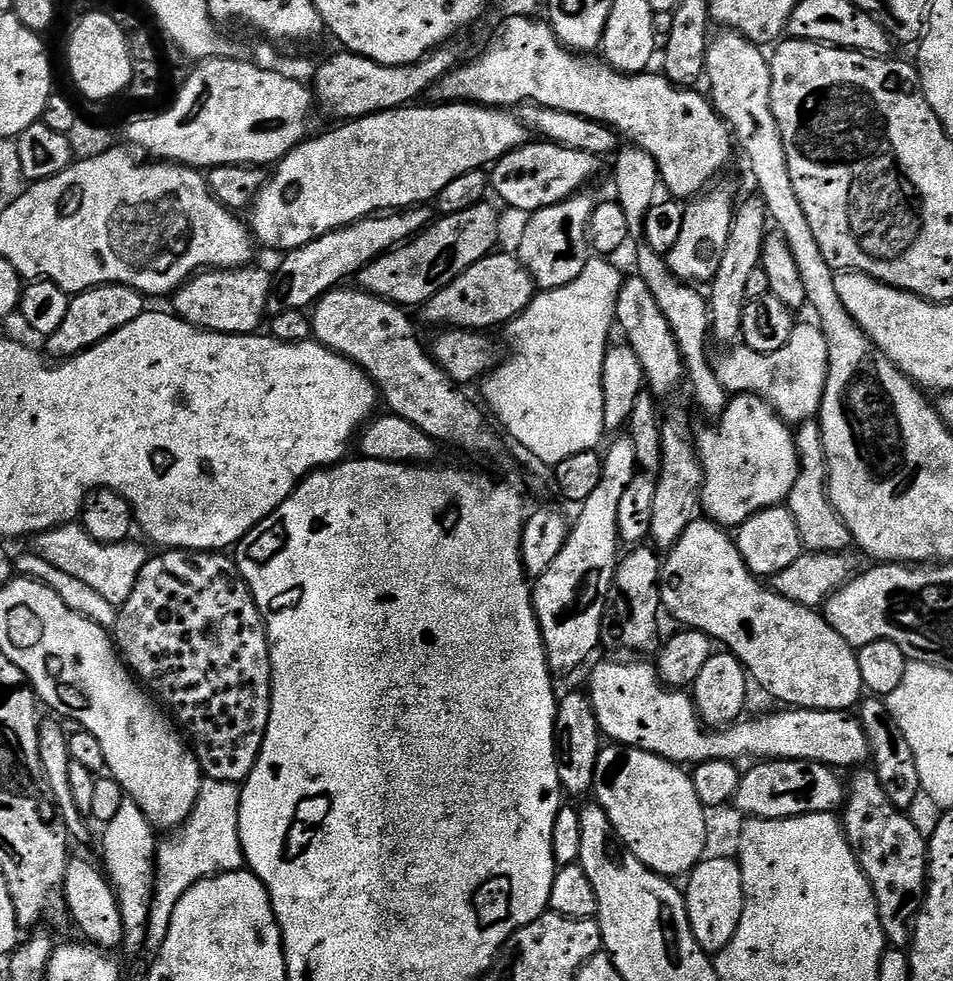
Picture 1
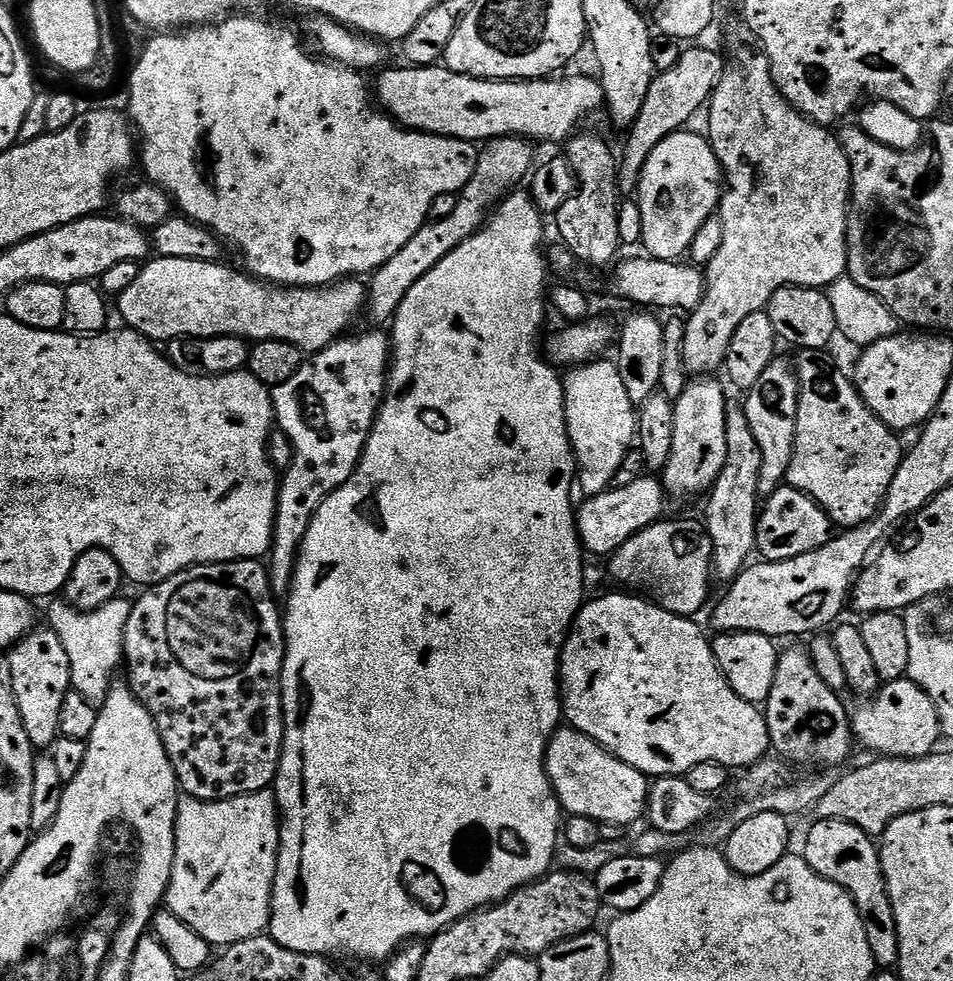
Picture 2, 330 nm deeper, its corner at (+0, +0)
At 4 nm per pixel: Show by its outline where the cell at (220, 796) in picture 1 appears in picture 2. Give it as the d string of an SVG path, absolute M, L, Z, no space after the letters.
M272 790L251 792L245 796L235 796L225 800L199 800L193 796L185 795L178 802L178 814L176 815L176 845L174 846L174 866L168 883L168 895L166 897L167 911L173 912L186 926L190 926L202 938L206 938L213 946L227 946L237 944L246 938L265 935L272 923L272 887L276 877L276 863L280 853L280 807L276 805L276 793Z

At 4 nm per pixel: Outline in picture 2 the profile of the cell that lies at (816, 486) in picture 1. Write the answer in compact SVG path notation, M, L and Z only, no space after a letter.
M808 350L794 364L799 379L796 443L786 480L791 487L805 492L832 519L833 525L847 530L868 523L879 513L906 452L903 447L900 449L896 437L899 435L865 406L855 383L849 377L847 380L824 355L820 350Z

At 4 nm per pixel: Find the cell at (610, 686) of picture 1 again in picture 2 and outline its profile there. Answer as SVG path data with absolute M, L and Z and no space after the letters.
M628 595L632 596L600 596L597 600L589 599L577 612L575 621L564 641L564 650L560 654L560 695L563 719L571 727L577 728L582 734L589 736L594 743L619 758L621 762L634 766L649 778L684 776L690 769L702 762L718 762L723 768L729 770L735 770L735 768L747 770L765 759L770 752L768 721L765 720L763 711L757 705L746 702L738 698L738 694L734 694L730 682L726 682L722 670L716 664L709 637L704 637L703 630L695 624L697 621L687 616L668 612L659 604L649 602L639 595Z

